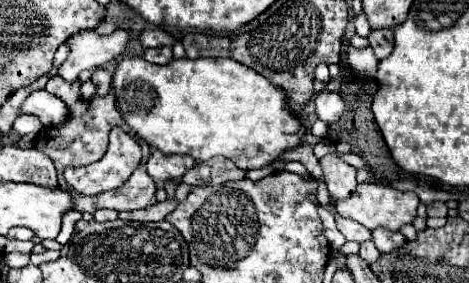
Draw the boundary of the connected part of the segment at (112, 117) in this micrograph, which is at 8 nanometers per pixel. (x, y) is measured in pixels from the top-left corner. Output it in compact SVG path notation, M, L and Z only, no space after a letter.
M60 75L56 77L50 77L50 81L46 83L44 87L48 93L56 95L58 99L62 101L70 101L70 113L68 113L68 119L62 123L62 125L56 125L56 127L48 127L48 129L42 129L34 141L34 147L40 149L42 153L46 153L54 165L56 165L56 171L58 171L58 185L64 189L64 191L70 191L64 177L62 177L62 171L66 165L76 165L76 167L82 167L82 165L88 165L88 163L94 163L98 159L102 159L102 155L106 153L106 141L108 141L108 133L112 127L116 125L122 125L122 117L116 109L116 103L114 103L114 91L110 89L108 95L92 95L90 99L82 99L82 93L80 93L80 81L64 81Z

